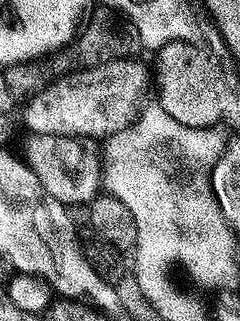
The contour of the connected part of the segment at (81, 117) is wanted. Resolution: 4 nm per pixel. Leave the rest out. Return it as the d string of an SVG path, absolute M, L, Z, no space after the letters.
M108 60L106 64L98 64L91 68L83 68L70 72L49 84L42 92L32 96L24 105L25 124L29 132L39 134L55 134L56 136L80 136L82 138L108 138L114 136L119 130L131 126L141 114L150 99L151 68L141 60Z

